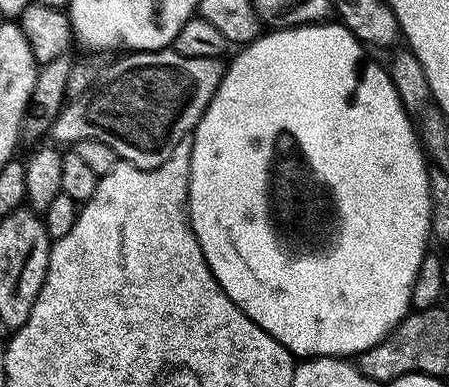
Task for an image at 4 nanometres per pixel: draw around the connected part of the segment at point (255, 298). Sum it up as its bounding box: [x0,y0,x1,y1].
[189,22,431,358]

